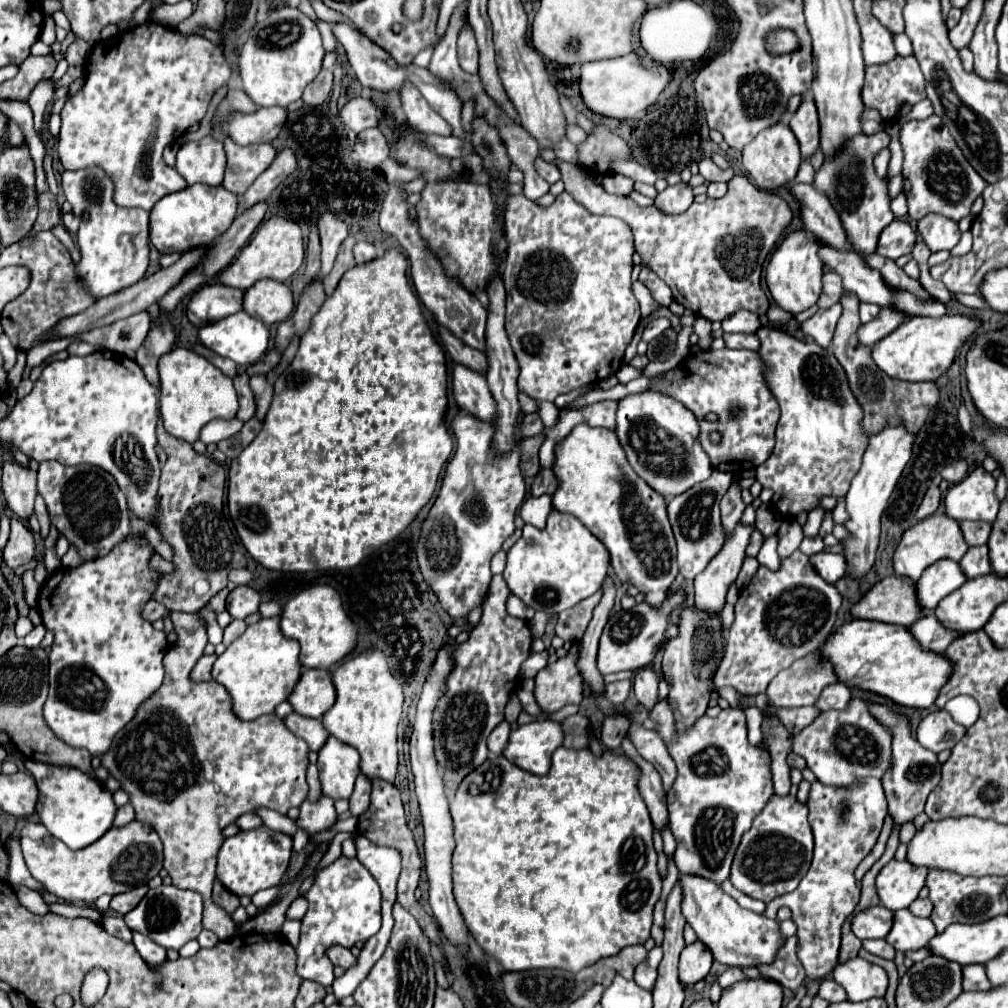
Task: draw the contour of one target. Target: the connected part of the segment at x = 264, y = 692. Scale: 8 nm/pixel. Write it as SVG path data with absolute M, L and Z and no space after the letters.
M268 617L268 619L260 619L256 625L248 625L248 629L244 631L244 635L240 635L214 663L212 667L212 677L222 683L228 693L232 695L234 701L234 713L240 719L256 719L260 715L266 713L274 713L274 709L288 699L288 695L292 695L296 683L302 677L302 665L300 665L300 645L296 645L296 641L292 641L290 637L284 637L284 633L280 633L280 617Z

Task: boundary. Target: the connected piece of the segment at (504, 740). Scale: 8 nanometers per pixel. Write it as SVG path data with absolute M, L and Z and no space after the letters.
M502 721L494 731L492 735L488 737L488 749L494 753L494 755L502 755L506 745L508 745L508 737L510 737L510 725L508 721Z

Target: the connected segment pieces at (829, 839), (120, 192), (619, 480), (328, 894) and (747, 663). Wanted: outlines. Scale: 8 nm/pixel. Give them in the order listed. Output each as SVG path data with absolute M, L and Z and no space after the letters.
M862 777L848 787L830 787L814 781L806 805L810 809L810 827L814 833L812 865L796 891L770 901L764 915L768 919L776 919L780 907L788 907L792 911L792 921L798 927L798 961L802 963L808 981L820 981L838 965L842 923L854 913L860 901L854 869L878 841L888 807L882 783L876 777Z
M146 21L118 33L108 41L96 43L84 65L82 91L66 101L64 109L60 111L62 129L58 135L58 155L64 169L80 171L88 167L100 167L114 183L114 203L118 207L150 211L164 195L188 185L176 169L164 163L164 147L186 133L190 125L202 121L214 93L228 85L230 73L232 69L222 51L206 37L182 35L176 29L168 29L154 21Z
M588 423L576 425L556 445L552 471L558 479L558 489L552 495L554 509L578 517L608 549L616 577L638 587L646 605L660 609L668 587L678 575L666 499L634 473L616 433L604 427L590 427Z
M340 857L316 875L312 889L304 897L308 899L310 907L308 907L308 913L302 917L302 935L300 935L300 945L296 949L298 973L302 979L310 979L310 981L316 981L320 985L332 985L334 965L328 961L324 951L330 945L352 947L356 941L366 941L368 937L378 933L378 929L380 929L380 887L376 883L376 879L368 873L368 869L358 859Z
M794 551L788 559L782 559L782 567L776 573L766 567L760 567L752 577L750 585L744 589L742 597L744 601L736 603L736 619L728 631L726 655L714 677L718 689L730 685L742 695L764 693L768 683L778 671L786 669L806 653L822 647L826 637L832 633L832 627L836 623L836 613L842 601L836 587L824 583L824 579L812 569L812 565L808 565L808 557L800 551Z

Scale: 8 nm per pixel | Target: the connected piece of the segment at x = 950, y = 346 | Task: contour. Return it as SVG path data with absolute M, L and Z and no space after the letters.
M968 315L944 317L910 317L894 333L878 341L872 349L874 363L894 379L902 381L936 381L954 363L962 345L976 335L982 321Z

